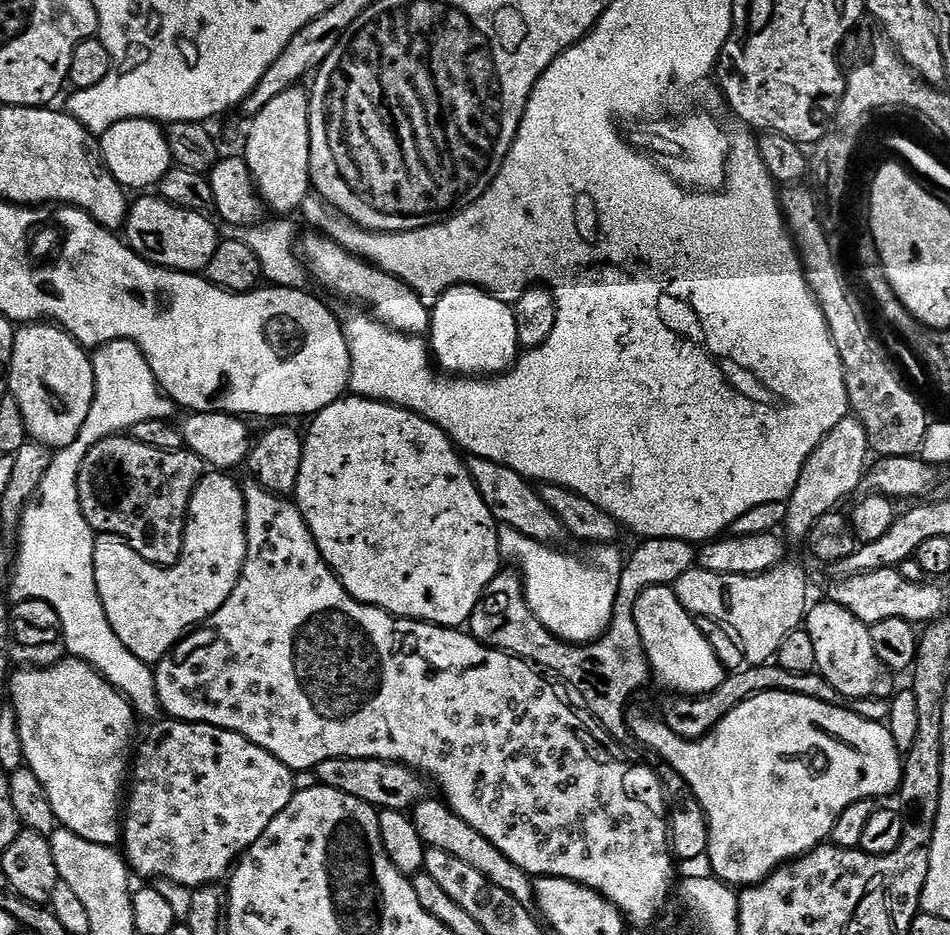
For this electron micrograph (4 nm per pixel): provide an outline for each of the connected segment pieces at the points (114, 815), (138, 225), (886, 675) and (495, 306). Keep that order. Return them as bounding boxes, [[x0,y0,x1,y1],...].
[[10,658,138,845],[127,194,222,274],[806,598,897,701],[434,284,522,378]]

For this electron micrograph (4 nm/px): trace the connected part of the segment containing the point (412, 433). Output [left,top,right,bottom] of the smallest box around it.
[294,394,502,629]

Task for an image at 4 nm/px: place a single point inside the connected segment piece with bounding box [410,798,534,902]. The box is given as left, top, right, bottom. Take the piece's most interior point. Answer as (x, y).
(439, 826)

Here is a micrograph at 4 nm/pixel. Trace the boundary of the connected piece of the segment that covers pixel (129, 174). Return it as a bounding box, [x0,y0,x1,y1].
[99,120,174,190]

